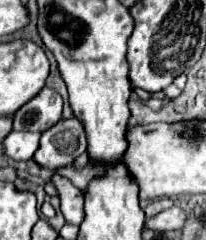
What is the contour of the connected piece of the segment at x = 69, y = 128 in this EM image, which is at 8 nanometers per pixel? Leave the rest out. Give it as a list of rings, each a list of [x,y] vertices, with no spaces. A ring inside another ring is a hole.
[[[77,118],[59,120],[47,132],[41,134],[41,146],[33,160],[49,170],[57,170],[75,162],[79,154],[87,150],[87,138],[83,124]]]

